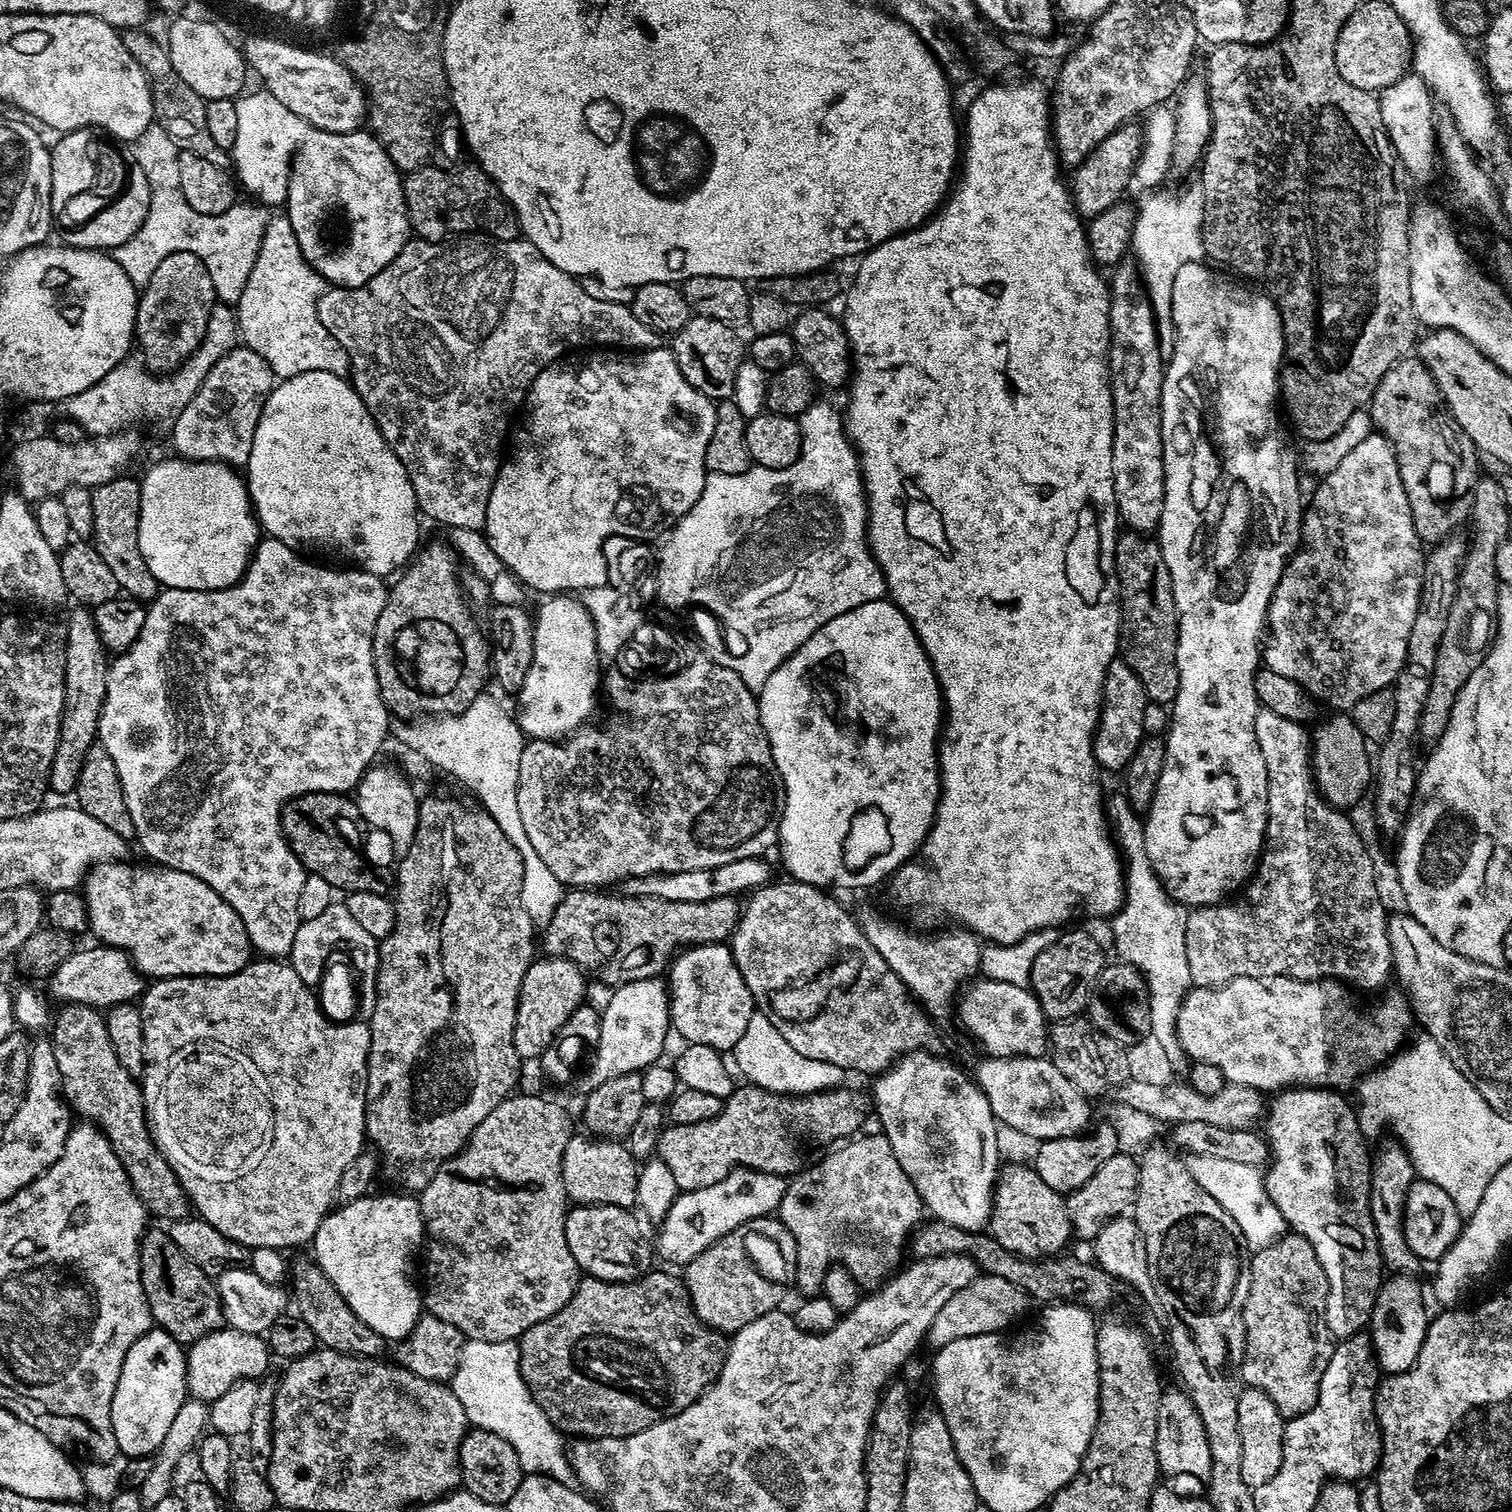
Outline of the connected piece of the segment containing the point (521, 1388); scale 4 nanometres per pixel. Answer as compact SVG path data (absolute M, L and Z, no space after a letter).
M503 1340L502 1342L486 1342L486 1346L490 1346L490 1362L486 1362L486 1426L480 1428L498 1434L498 1438L506 1438L506 1442L510 1442L510 1446L514 1446L514 1454L518 1454L518 1462L524 1468L525 1473L549 1476L565 1482L571 1481L574 1473L569 1453L566 1451L566 1444L564 1448L565 1437L560 1429L550 1422L550 1418L546 1418L542 1406L538 1406L538 1402L534 1402L534 1398L522 1378L519 1343L515 1340Z

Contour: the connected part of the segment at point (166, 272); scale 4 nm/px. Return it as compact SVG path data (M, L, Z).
M176 252L166 256L137 299L135 330L138 352L143 361L148 358L148 344L172 344L172 348L188 348L184 361L199 348L207 330L210 312L218 294L203 260L190 252Z

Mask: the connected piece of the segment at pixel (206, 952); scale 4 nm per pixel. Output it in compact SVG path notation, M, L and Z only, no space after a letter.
M113 862L110 864L98 864L84 878L82 895L85 902L88 903L88 926L91 935L96 935L100 939L97 941L101 945L122 950L136 963L136 969L144 973L145 977L155 978L156 980L169 980L171 976L229 976L238 970L242 970L247 964L252 963L254 949L250 938L246 934L246 926L242 922L242 918L238 918L234 906L230 906L230 902L226 902L210 886L206 886L206 882L202 882L202 878L198 878L194 874L186 874L180 871L179 868L169 868L167 866L139 868L136 864L128 863Z

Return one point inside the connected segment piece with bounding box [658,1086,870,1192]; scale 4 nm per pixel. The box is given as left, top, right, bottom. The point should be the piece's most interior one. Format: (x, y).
(754, 1130)

